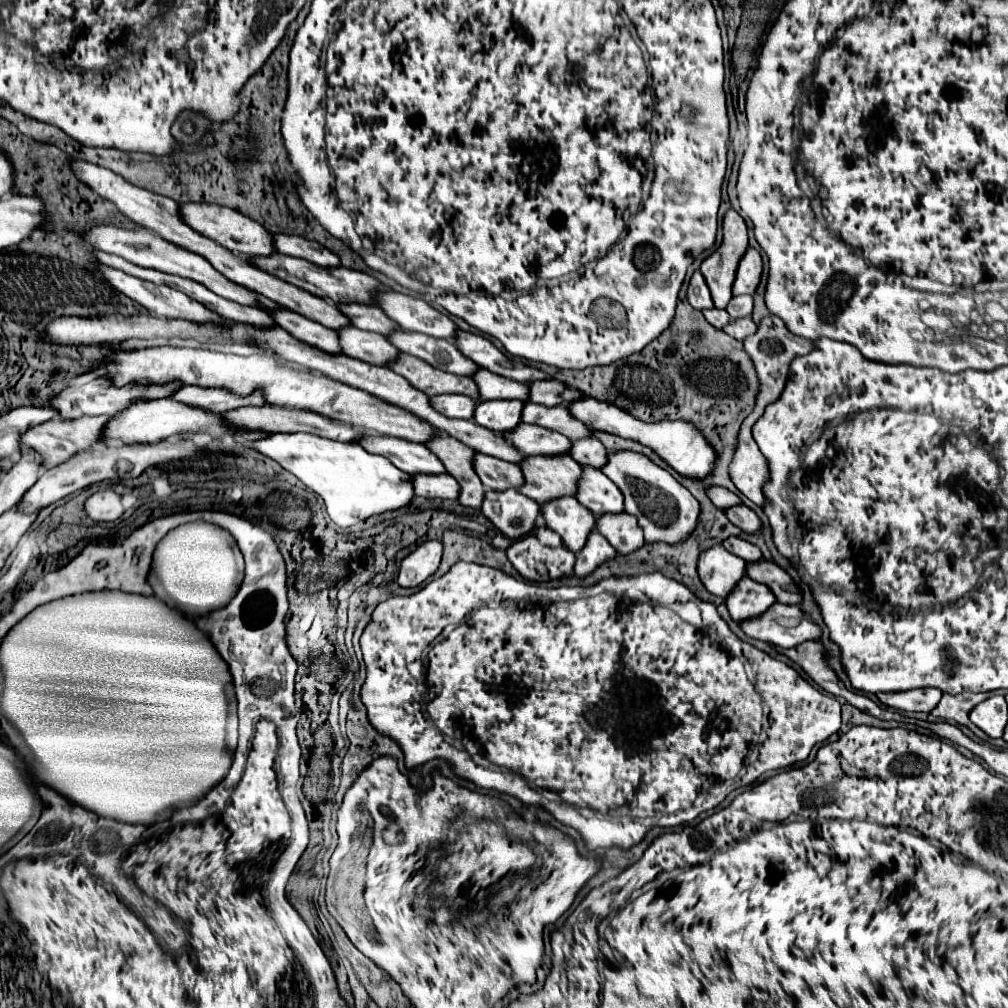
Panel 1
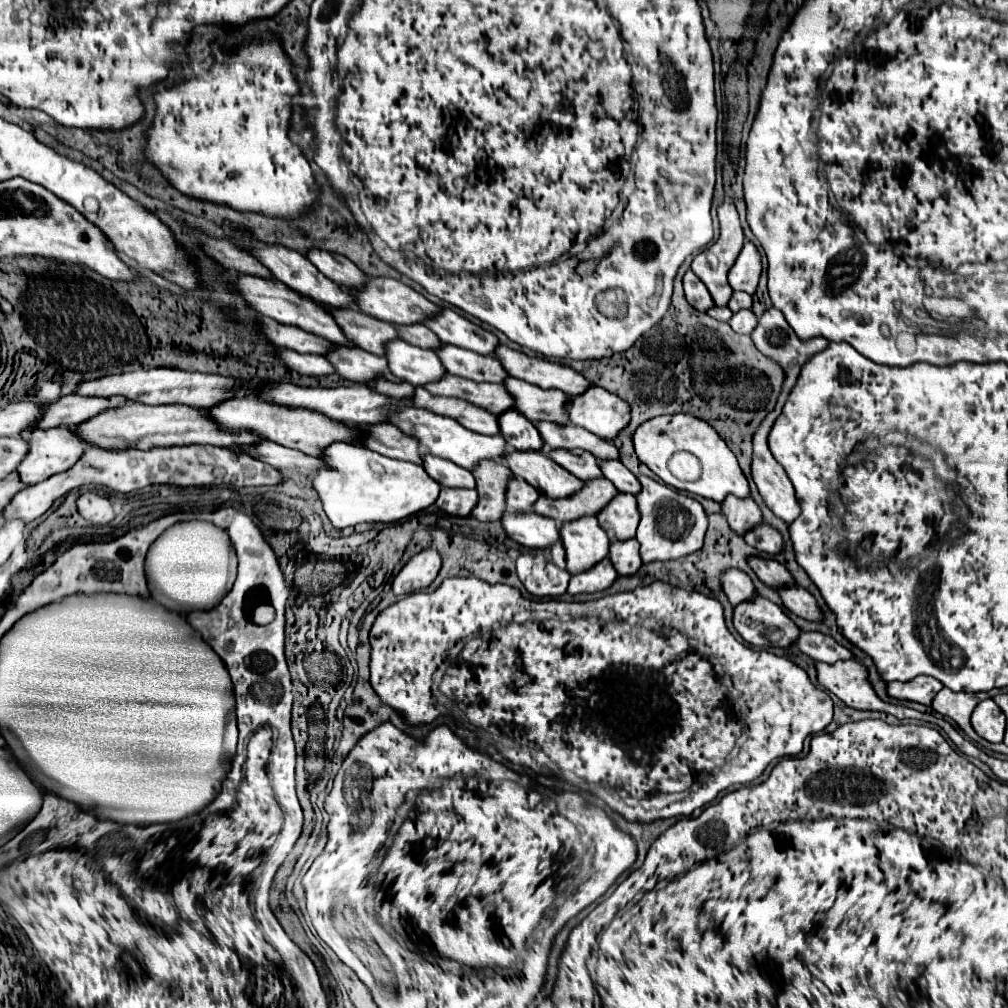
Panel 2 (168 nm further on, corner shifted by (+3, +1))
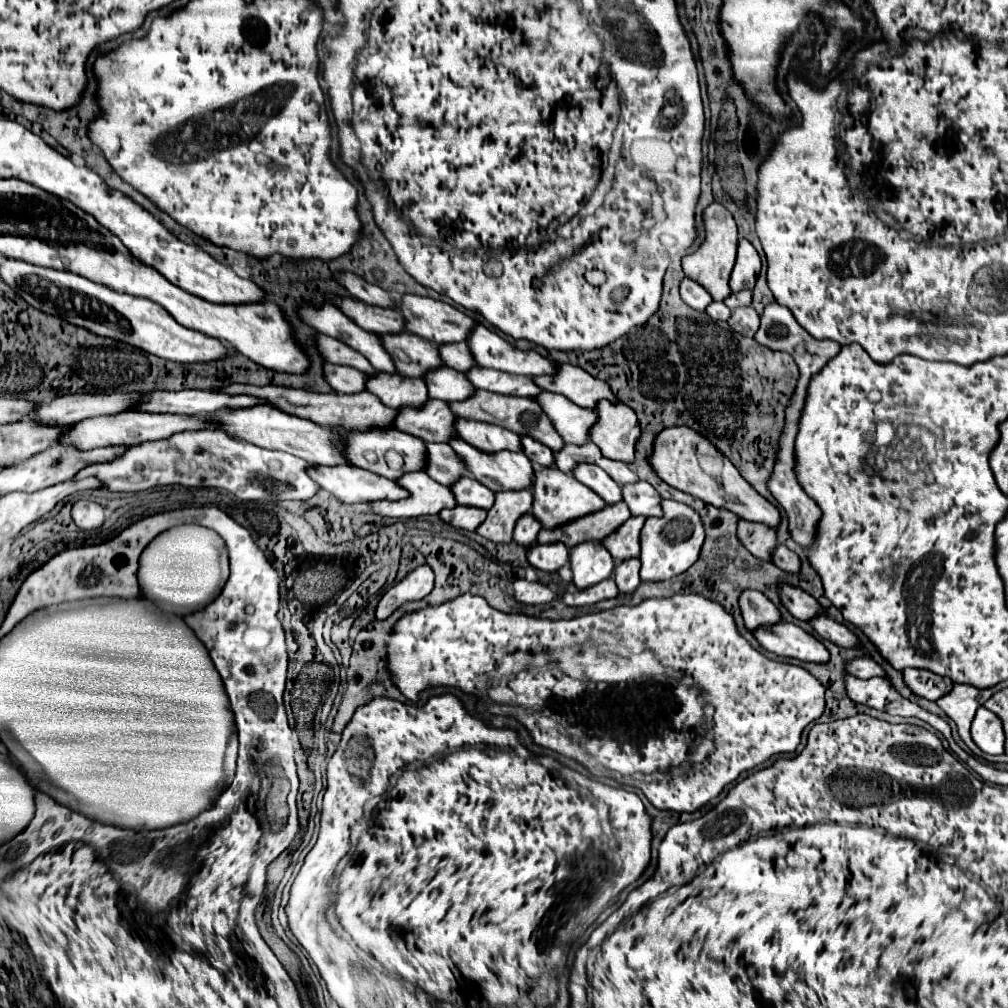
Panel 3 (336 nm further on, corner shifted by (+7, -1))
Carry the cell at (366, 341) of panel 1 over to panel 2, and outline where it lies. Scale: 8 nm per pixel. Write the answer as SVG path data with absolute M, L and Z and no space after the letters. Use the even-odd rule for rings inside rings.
M395 340L391 346L387 346L387 360L391 372L413 386L437 382L443 378L443 374L447 374L433 350L419 350L417 346L411 346L403 340Z

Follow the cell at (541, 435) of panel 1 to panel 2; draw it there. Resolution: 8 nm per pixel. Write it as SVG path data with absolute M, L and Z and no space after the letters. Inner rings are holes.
M551 450L549 458L559 462L559 466L569 470L577 478L583 478L583 480L603 478L599 460L589 452L583 452L583 450L575 450L575 452L571 452L571 450Z

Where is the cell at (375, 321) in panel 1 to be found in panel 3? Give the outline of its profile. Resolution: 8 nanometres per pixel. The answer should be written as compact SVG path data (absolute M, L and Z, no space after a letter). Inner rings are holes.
M465 342L459 344L439 344L439 354L443 356L445 366L451 366L459 372L467 372L475 366L475 360Z

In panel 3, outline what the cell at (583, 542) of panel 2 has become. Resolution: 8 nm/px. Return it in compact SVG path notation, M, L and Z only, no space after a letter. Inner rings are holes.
M587 540L587 544L577 544L569 550L569 562L573 572L573 584L583 590L599 580L605 580L613 574L615 560L603 548L603 544L595 544L593 540Z

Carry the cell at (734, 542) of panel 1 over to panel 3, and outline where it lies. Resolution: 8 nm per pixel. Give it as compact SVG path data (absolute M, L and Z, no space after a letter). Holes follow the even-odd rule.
M779 584L779 598L781 598L781 604L799 620L811 620L813 616L817 614L823 614L825 610L817 604L817 600L803 592L801 588L795 588L791 584Z

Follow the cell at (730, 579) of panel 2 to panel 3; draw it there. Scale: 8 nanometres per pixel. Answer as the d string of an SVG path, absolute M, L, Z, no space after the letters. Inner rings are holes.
M747 590L739 596L739 608L743 622L749 630L755 630L757 626L771 626L781 622L781 614L775 608L775 604L761 592Z

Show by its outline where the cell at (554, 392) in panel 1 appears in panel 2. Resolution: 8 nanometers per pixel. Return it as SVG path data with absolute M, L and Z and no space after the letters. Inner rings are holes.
M591 386L587 394L571 398L571 424L585 428L599 438L615 440L631 420L631 406L599 386Z

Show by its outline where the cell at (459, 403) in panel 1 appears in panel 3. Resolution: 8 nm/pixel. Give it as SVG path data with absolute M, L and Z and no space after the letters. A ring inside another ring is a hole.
M455 420L455 430L463 440L483 452L499 452L499 450L513 450L521 452L521 440L515 432L507 428L495 428L493 424L479 424L473 420Z

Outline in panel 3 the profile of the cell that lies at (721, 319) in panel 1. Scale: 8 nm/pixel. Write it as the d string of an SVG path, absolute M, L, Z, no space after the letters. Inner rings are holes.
M713 302L713 304L707 306L707 314L709 314L713 320L729 320L731 310L729 310L723 302Z

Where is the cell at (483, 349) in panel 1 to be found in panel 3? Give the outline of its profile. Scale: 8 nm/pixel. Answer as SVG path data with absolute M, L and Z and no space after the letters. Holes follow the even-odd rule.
M559 364L559 372L555 372L555 376L533 376L533 382L547 392L567 396L583 408L595 408L595 404L603 398L617 402L615 394L603 380L593 378L583 368L571 364Z

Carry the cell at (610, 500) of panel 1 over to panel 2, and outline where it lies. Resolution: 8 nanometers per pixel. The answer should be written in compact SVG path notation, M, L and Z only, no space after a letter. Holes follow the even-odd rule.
M619 492L615 502L611 502L607 510L599 512L597 520L599 520L599 526L615 540L635 538L635 530L641 520L637 500L631 498L631 494Z

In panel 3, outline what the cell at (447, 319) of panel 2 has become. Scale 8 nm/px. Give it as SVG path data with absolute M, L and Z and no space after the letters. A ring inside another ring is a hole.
M481 324L471 330L467 344L475 356L475 362L483 368L495 368L523 376L553 374L555 370L555 364L551 360L539 356L537 352L523 352L513 348L509 342Z

